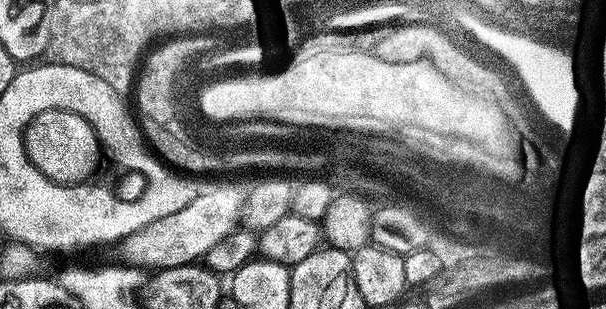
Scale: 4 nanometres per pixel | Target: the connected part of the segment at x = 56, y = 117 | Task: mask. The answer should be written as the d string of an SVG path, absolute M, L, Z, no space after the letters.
M67 106L45 108L33 126L19 128L19 138L27 138L27 162L45 182L58 180L61 186L93 186L99 180L111 182L121 177L121 158L109 152L109 144L105 144L95 122Z

